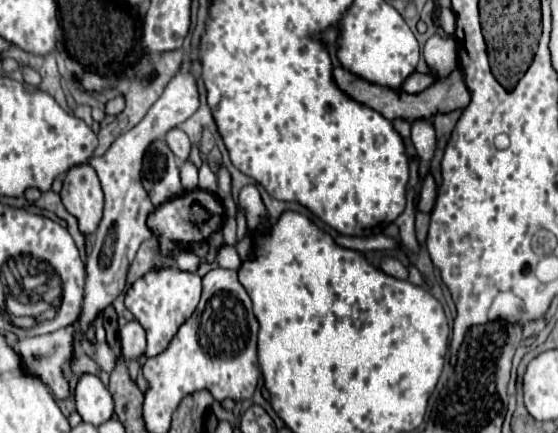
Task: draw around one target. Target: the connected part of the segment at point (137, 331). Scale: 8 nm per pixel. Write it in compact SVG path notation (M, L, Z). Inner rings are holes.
M129 321L121 329L119 343L121 343L121 357L125 361L139 359L145 353L145 331L139 325L139 321Z

